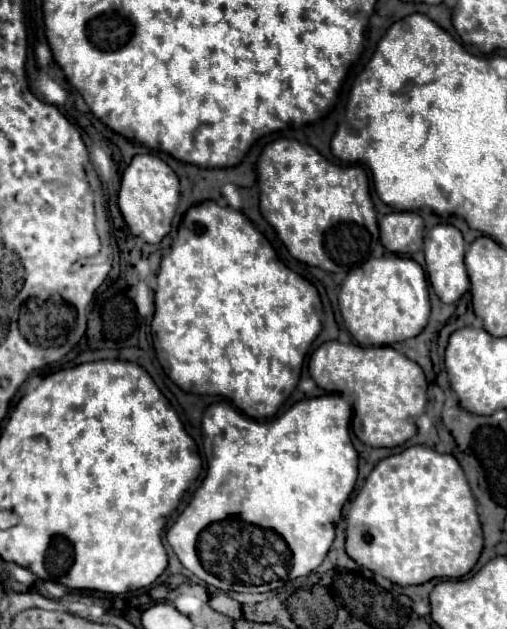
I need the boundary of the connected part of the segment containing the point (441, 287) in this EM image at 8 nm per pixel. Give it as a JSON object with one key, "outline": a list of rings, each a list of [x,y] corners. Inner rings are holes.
{"outline":[[[435,225],[431,231],[425,235],[425,263],[427,263],[427,275],[429,283],[435,291],[435,295],[443,303],[455,303],[467,293],[469,289],[469,277],[465,269],[465,241],[463,235],[457,227],[453,225]]]}

